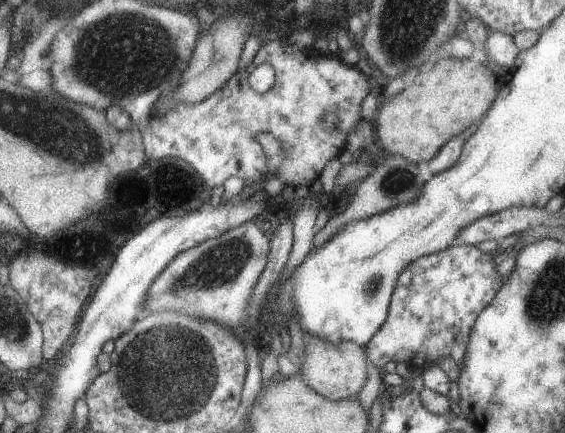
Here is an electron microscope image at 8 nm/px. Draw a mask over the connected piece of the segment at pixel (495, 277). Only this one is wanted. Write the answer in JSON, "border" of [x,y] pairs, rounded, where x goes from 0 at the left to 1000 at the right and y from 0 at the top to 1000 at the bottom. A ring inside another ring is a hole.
{"border":[[[800,564],[781,580],[733,598],[701,640],[681,741],[642,801],[651,834],[667,852],[674,852],[685,834],[713,836],[724,852],[750,852],[773,843],[770,834],[777,824],[796,824],[814,855],[839,737],[873,691],[892,649],[894,642],[878,628],[871,594],[830,564]]]}

